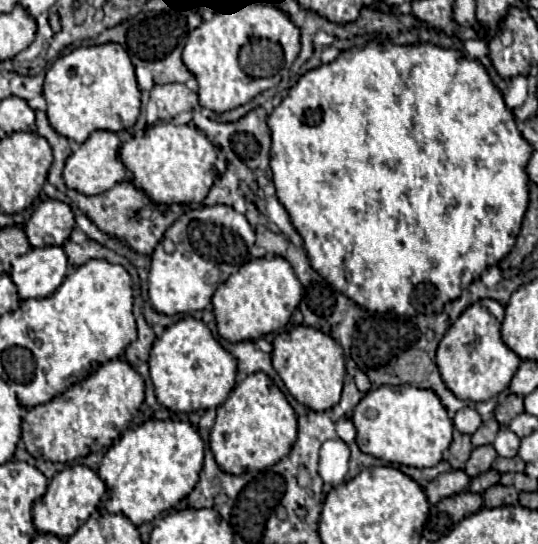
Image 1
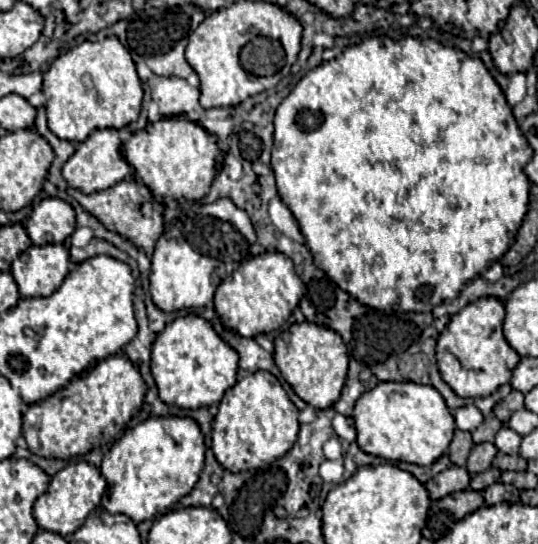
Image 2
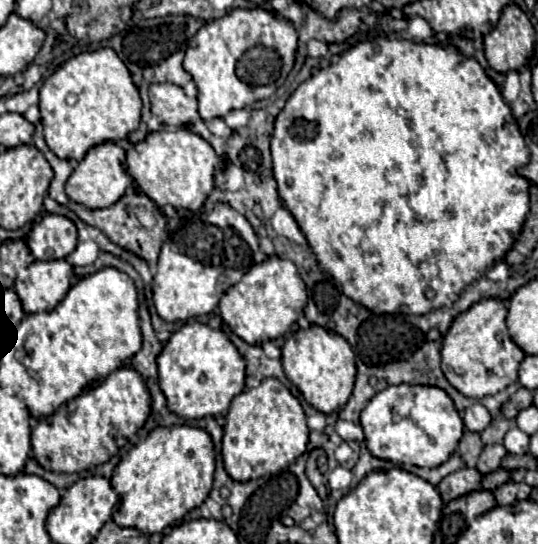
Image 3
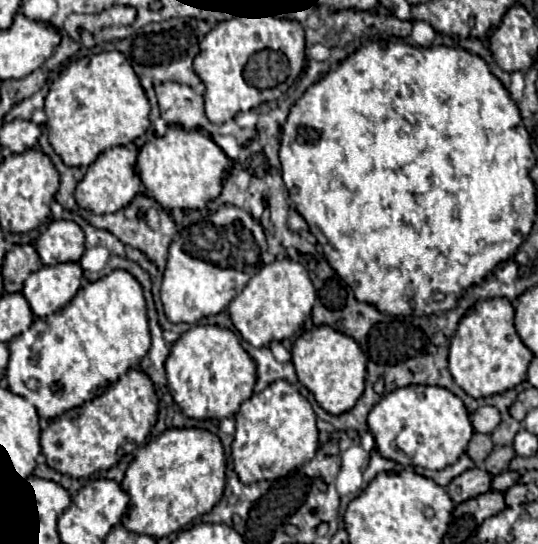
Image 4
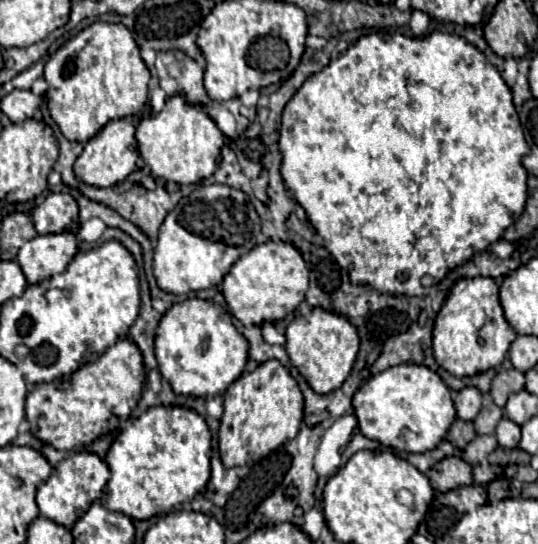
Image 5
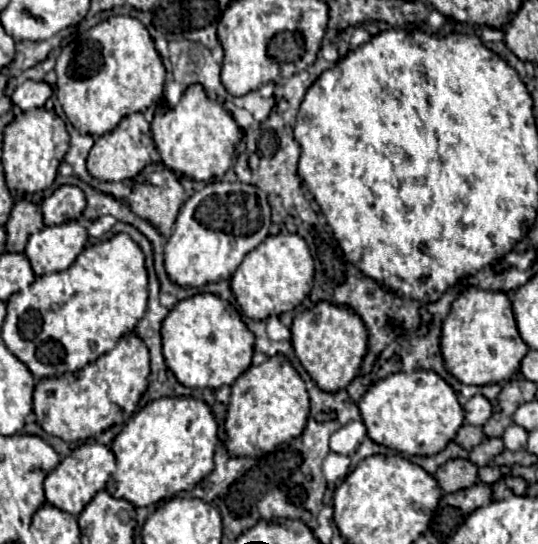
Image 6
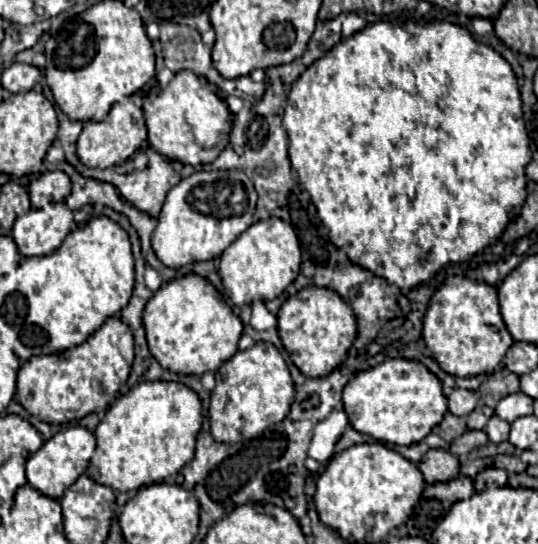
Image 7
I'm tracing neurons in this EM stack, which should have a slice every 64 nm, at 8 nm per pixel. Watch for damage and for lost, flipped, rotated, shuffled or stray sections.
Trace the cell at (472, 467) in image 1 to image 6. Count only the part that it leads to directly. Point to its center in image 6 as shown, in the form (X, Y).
(482, 456)

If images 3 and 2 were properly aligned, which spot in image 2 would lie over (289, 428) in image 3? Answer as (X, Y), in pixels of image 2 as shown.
(281, 418)

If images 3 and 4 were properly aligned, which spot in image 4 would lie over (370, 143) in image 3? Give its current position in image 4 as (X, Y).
(377, 147)

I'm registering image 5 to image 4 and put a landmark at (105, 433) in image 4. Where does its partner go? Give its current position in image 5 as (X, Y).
(89, 406)

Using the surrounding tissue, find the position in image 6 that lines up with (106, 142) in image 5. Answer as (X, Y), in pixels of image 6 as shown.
(118, 137)

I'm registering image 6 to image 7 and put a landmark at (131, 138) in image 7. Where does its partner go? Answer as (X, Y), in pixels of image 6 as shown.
(143, 151)

